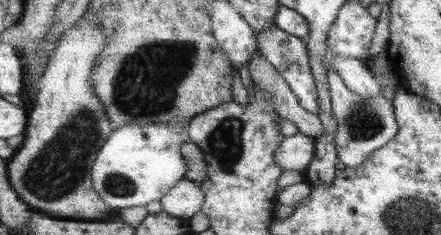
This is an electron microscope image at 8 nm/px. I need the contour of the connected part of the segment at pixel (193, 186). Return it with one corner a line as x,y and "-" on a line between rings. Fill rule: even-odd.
185,178
175,183
160,200
163,211
177,219
190,219
199,213
205,202
205,192
197,182

